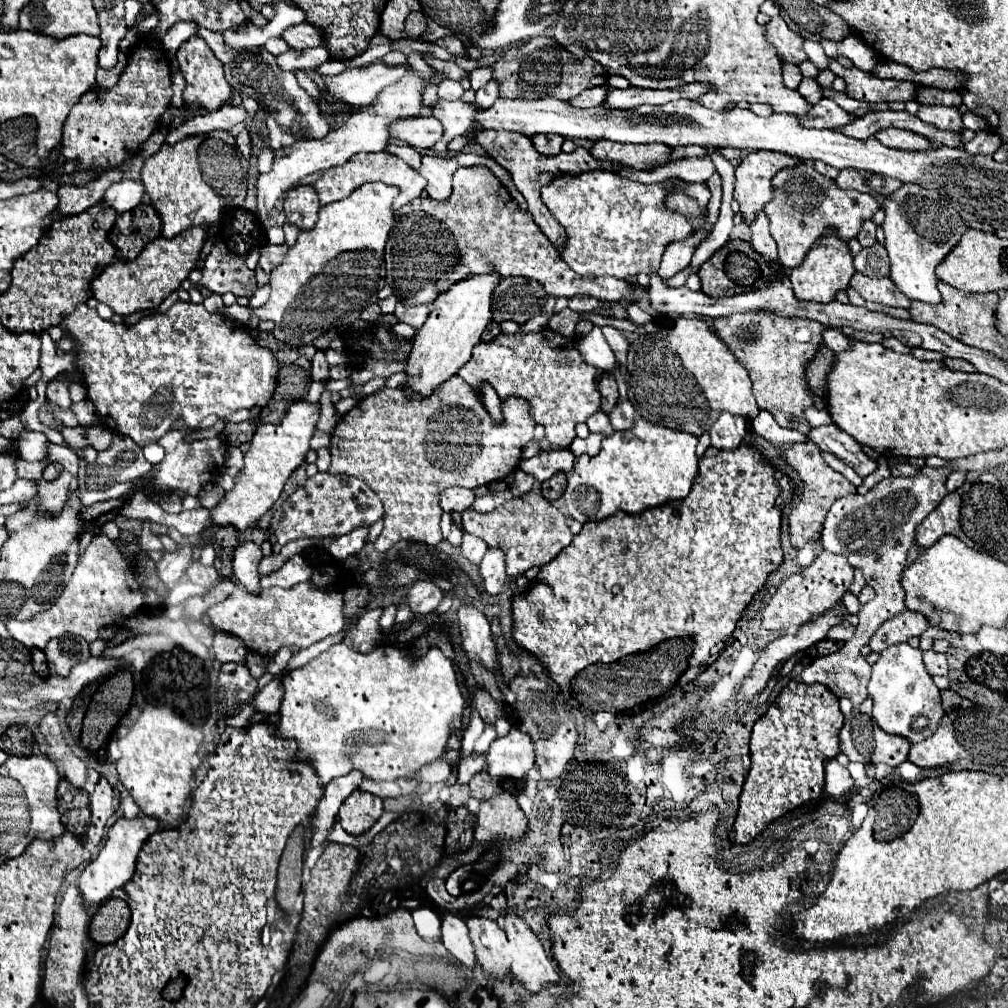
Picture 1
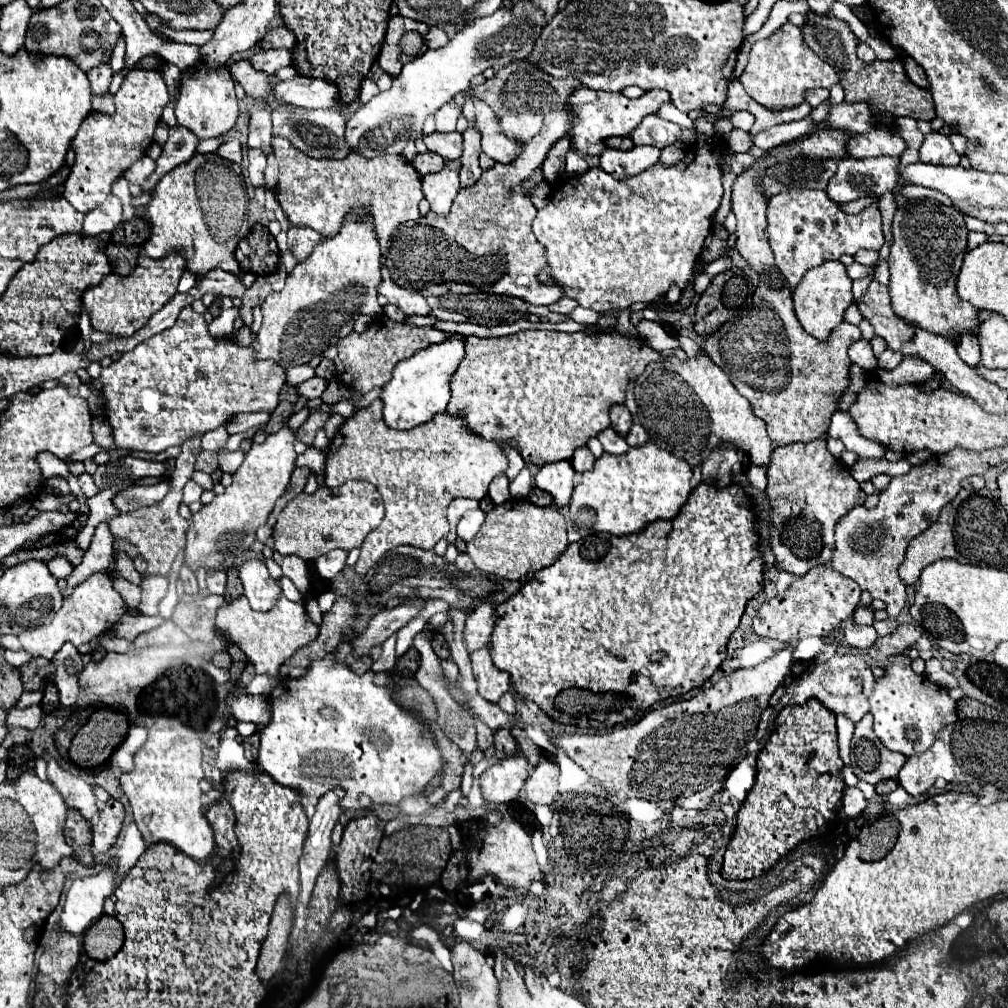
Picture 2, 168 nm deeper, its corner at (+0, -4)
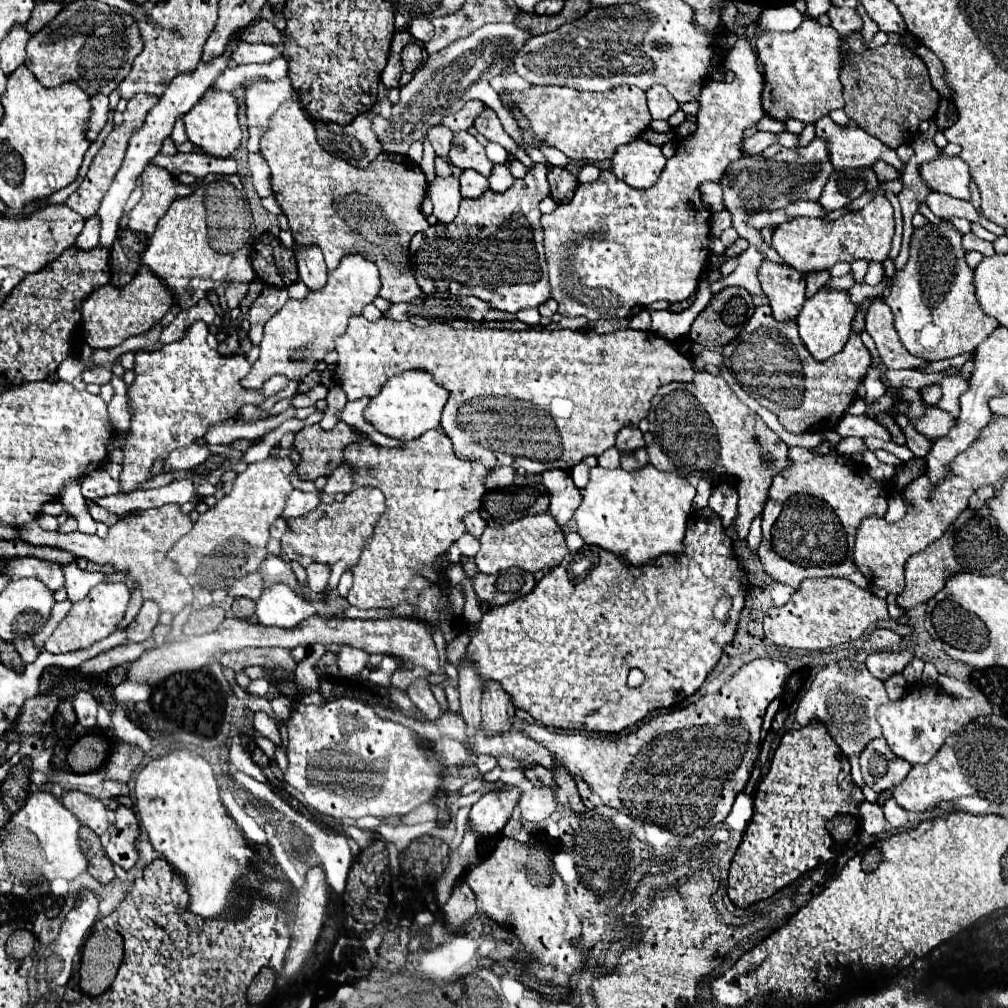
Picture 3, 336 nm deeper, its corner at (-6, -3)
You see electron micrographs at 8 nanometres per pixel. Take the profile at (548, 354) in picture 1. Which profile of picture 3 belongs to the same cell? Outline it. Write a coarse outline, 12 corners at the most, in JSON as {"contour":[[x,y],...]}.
{"contour":[[652,330],[336,338],[348,400],[428,370],[456,456],[600,456],[692,364]]}

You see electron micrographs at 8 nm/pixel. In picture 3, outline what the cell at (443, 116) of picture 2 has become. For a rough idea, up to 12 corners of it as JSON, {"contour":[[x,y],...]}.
{"contour":[[446,126],[428,130],[438,156],[446,158],[452,144],[452,130]]}

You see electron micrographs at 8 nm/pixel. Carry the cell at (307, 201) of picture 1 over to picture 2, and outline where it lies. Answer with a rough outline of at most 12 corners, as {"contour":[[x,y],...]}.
{"contour":[[288,229],[288,251],[302,263],[320,241],[314,229]]}

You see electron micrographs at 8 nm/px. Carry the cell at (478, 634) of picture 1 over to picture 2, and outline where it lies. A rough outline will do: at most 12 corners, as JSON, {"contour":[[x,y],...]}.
{"contour":[[488,647],[472,659],[478,693],[498,703],[510,675],[494,667]]}

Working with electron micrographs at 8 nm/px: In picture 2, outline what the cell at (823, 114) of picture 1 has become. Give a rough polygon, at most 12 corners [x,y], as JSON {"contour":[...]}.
{"contour":[[810,117],[760,131],[754,145],[772,149],[794,141],[816,125]]}

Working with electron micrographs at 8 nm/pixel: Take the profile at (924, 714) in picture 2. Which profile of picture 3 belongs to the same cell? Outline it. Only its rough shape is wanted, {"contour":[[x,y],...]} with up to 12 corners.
{"contour":[[922,684],[880,706],[890,750],[930,762],[960,726],[988,716],[976,698]]}

